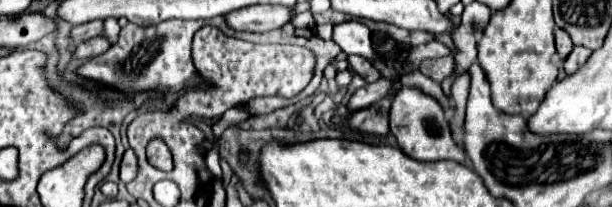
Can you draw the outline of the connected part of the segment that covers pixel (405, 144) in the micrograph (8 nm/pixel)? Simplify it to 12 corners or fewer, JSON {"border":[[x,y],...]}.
{"border":[[419,87],[391,103],[391,133],[419,161],[467,163],[441,103]]}

